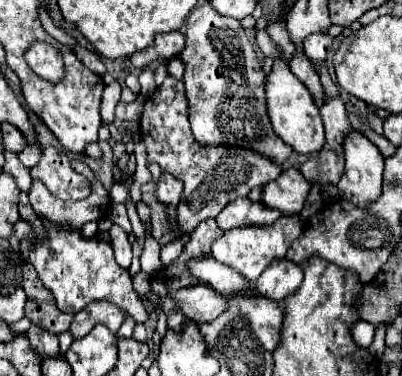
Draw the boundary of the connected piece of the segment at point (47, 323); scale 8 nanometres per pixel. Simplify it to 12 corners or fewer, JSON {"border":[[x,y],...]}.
{"border":[[22,264],[24,312],[32,324],[62,334],[72,314],[56,308],[32,264]]}

